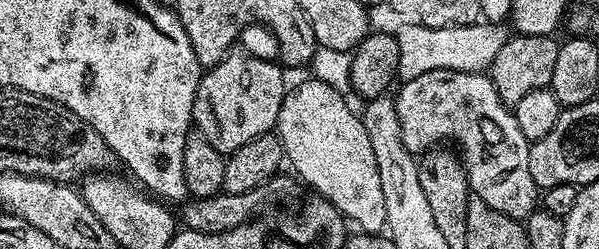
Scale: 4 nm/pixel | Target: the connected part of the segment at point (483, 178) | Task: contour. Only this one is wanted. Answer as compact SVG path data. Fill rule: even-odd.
M437 69L430 70L417 78L411 78L400 87L396 89L398 92L397 94L395 92L395 101L402 140L407 150L414 154L424 154L431 148L452 142L459 149L461 163L465 166L472 195L476 199L487 202L491 210L499 210L511 218L524 222L539 204L539 190L531 178L529 165L531 141L523 138L523 130L519 130L519 122L515 122L512 107L501 101L488 75L479 72L453 72L452 69Z

